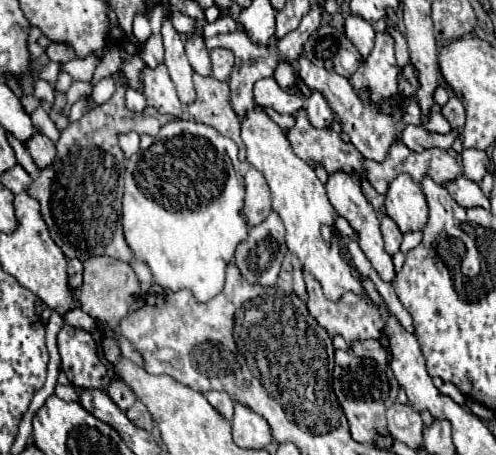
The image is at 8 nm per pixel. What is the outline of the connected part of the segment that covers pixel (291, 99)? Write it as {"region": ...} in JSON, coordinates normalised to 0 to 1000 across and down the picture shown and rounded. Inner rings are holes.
{"region":[[[552,169],[524,174],[512,187],[512,226],[524,235],[548,235],[560,248],[581,248],[581,253],[589,253],[593,244],[613,235],[609,213],[581,209],[573,196],[565,196],[565,187],[556,182]]]}

